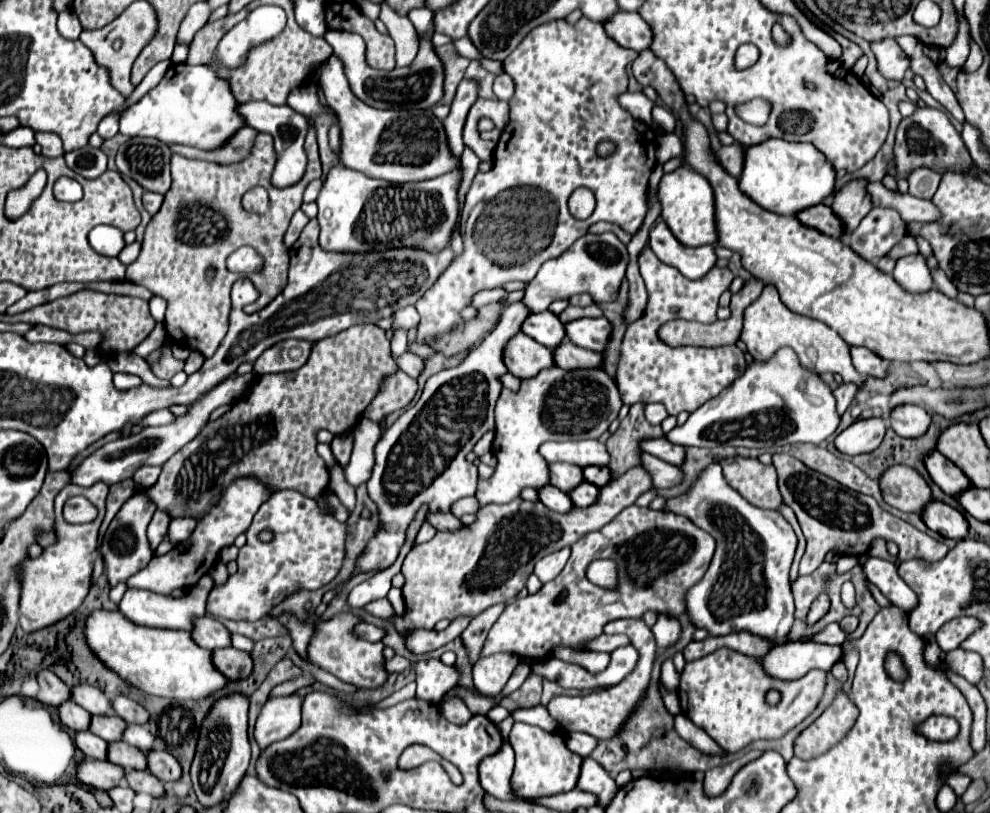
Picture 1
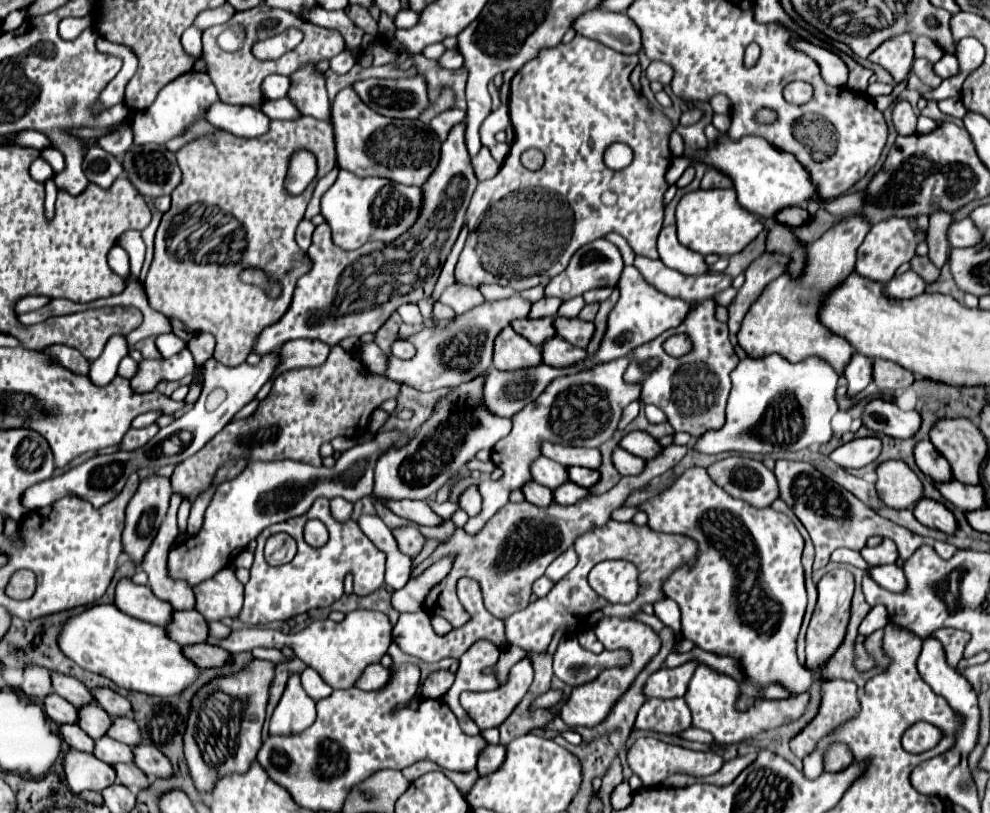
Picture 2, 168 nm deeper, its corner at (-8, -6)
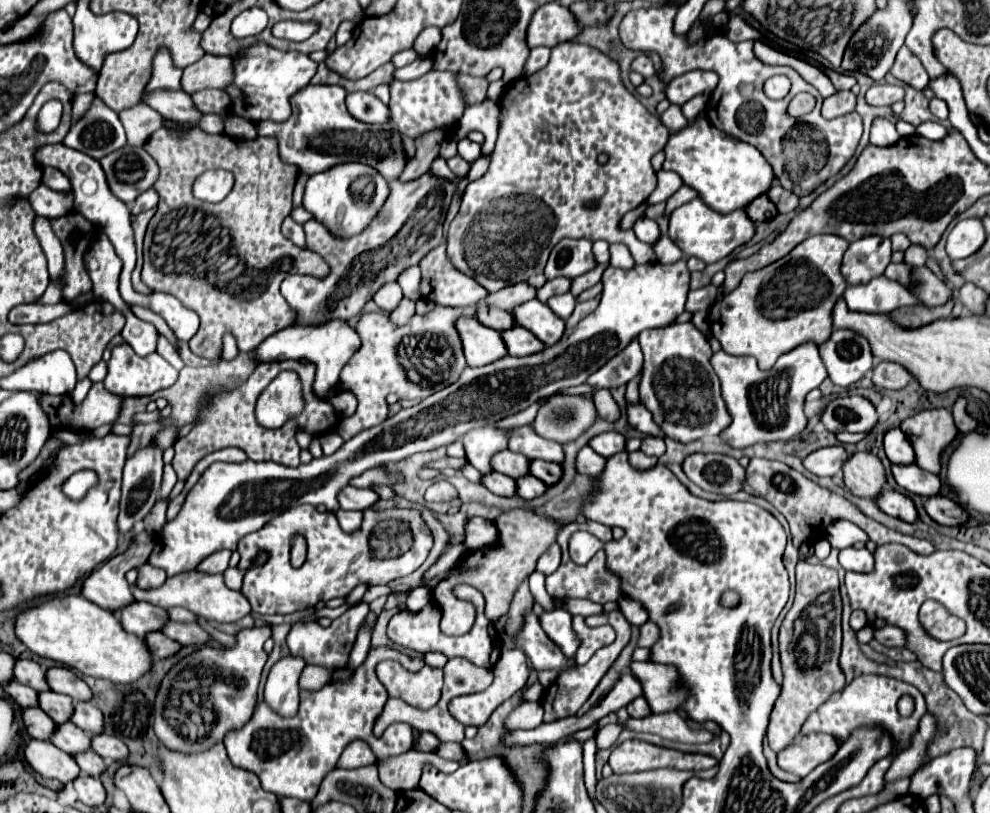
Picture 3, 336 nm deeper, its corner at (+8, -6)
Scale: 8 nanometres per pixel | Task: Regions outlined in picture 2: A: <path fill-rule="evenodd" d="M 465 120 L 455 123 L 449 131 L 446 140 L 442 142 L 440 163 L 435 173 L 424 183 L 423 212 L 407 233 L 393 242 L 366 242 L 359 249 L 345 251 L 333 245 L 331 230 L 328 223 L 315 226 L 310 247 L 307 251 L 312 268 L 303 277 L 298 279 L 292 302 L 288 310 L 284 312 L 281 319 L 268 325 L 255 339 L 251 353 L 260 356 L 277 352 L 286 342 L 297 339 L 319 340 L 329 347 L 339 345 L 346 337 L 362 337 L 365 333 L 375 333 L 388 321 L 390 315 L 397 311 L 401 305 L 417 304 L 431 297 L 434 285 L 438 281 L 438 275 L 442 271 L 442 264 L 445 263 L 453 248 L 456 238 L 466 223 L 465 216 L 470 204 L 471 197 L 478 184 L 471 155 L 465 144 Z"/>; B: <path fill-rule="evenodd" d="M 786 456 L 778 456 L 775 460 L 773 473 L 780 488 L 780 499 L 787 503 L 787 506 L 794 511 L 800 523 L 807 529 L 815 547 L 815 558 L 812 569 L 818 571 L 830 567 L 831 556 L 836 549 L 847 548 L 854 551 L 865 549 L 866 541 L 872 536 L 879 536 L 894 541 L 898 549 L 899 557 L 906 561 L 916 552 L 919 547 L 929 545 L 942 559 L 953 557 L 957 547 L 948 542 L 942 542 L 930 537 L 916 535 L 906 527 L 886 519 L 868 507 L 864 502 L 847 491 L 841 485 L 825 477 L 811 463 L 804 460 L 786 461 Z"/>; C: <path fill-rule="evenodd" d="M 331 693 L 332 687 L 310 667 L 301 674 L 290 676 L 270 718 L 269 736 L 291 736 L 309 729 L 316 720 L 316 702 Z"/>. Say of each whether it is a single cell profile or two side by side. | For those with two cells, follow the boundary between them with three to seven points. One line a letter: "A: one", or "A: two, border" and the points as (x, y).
A: one
B: one
C: two, border (300, 674), (301, 687), (315, 702)

